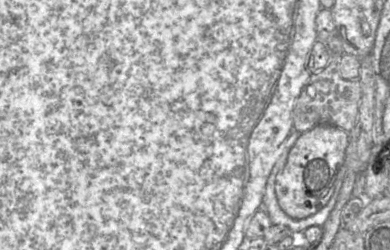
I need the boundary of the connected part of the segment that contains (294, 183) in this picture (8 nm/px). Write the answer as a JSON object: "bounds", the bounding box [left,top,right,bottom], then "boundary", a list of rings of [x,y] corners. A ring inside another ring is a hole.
{"bounds":[275,125,348,220],"boundary":[[[317,125],[300,134],[275,180],[278,204],[290,218],[299,220],[309,217],[328,203],[348,142],[348,132],[332,125]]]}

